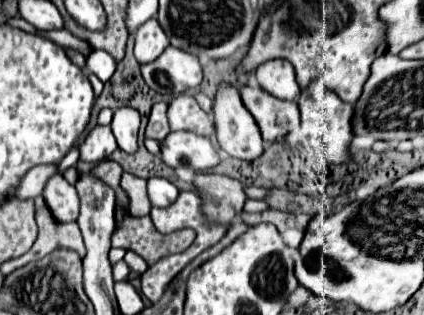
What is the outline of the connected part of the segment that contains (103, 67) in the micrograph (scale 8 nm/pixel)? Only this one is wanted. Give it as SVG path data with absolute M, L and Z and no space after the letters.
M93 50L91 56L87 58L87 68L101 80L101 82L107 82L113 72L115 72L115 60L103 52L103 50Z

